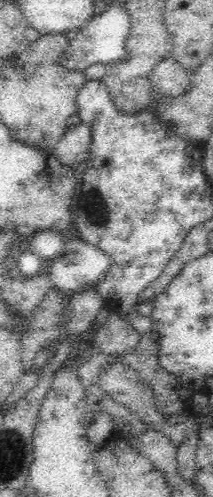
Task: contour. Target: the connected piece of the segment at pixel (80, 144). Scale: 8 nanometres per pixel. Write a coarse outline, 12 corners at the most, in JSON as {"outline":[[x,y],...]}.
{"outline":[[70,126],[53,149],[61,164],[89,158],[91,127]]}

